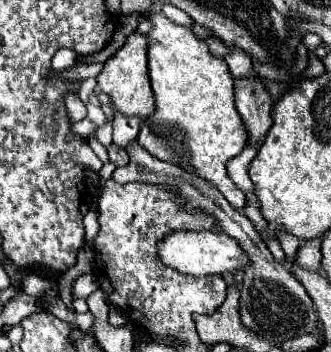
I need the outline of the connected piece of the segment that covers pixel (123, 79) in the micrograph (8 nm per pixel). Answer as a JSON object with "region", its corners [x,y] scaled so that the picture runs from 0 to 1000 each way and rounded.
{"region":[[[402,91],[378,114],[372,136],[317,176],[305,210],[293,216],[293,244],[341,278],[353,318],[366,318],[372,330],[420,330],[426,341],[438,341],[468,313],[468,278],[444,205],[444,125],[450,114],[438,97]]]}

